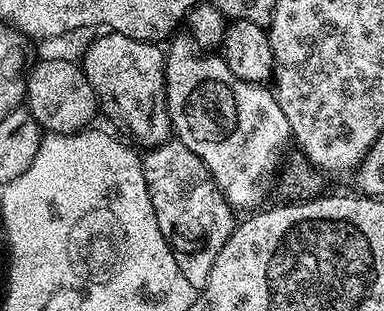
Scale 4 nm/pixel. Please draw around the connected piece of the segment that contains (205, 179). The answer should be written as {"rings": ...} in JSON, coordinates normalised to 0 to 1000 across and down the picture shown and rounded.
{"rings":[[[440,453],[417,473],[393,476],[372,502],[370,521],[391,646],[401,659],[401,698],[411,698],[411,736],[422,736],[422,762],[432,762],[443,788],[453,839],[464,839],[464,865],[474,865],[474,891],[495,904],[503,939],[518,942],[547,904],[547,865],[557,865],[568,814],[578,814],[589,775],[599,775],[609,749],[620,714],[617,682],[594,656],[594,640],[573,614],[573,598],[563,592],[531,521],[466,453]]]}

